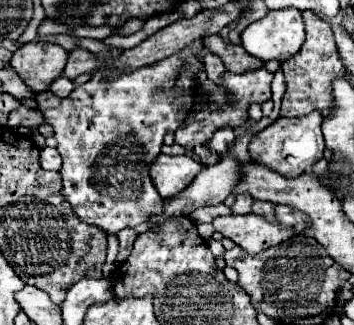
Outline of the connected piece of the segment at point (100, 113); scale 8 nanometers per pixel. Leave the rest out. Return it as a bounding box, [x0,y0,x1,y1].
[37,39,205,233]

